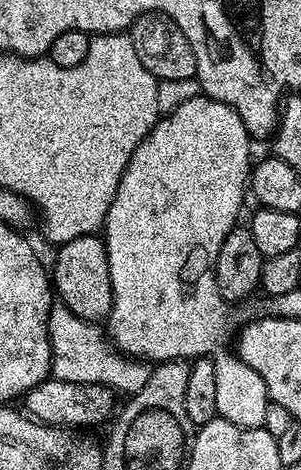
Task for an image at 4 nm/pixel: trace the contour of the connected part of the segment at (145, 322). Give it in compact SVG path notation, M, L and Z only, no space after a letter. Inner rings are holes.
M206 96L186 99L176 110L160 117L155 127L145 136L145 140L141 140L141 144L137 144L137 148L131 157L131 163L127 165L121 176L117 196L113 196L113 204L109 204L105 223L105 241L107 243L107 255L109 256L109 280L113 284L113 304L109 315L109 323L111 322L109 337L111 341L124 354L132 358L144 359L152 364L194 360L200 356L214 358L215 367L219 373L219 384L225 391L225 417L229 420L229 424L237 424L241 428L262 430L265 424L265 408L269 401L265 380L261 376L257 376L257 372L253 372L253 368L249 368L249 364L245 364L233 353L232 307L224 303L215 279L215 265L217 264L219 246L225 244L225 236L229 236L229 232L236 229L238 222L235 221L238 220L239 213L243 210L243 194L245 198L249 190L249 179L253 169L251 145L253 145L253 139L247 133L245 124L241 124L241 116L237 116L237 112L232 106L226 106Z

